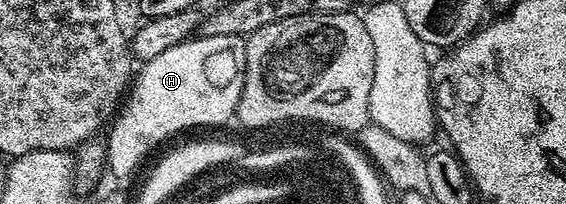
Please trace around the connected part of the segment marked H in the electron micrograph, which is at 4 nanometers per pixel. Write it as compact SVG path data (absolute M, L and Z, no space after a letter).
M200 35L147 60L141 71L139 68L134 89L127 92L126 102L111 120L112 132L106 138L107 170L124 179L135 173L136 166L163 139L187 127L212 127L228 118L231 120L242 97L246 73L245 46L245 40L239 35Z

